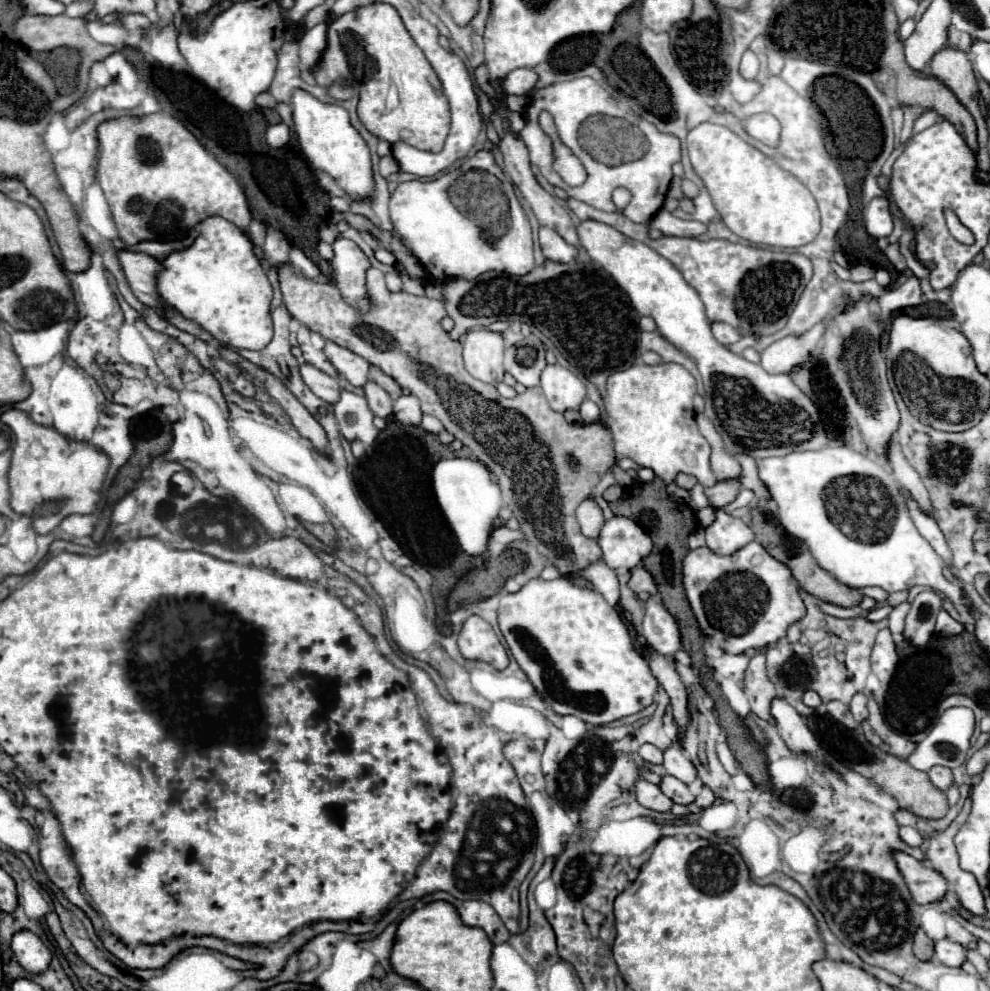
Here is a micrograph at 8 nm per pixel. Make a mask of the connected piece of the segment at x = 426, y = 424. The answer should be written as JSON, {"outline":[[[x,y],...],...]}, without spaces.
{"outline":[[[424,414],[424,416],[422,416],[422,422],[420,422],[420,426],[422,426],[424,430],[432,432],[432,434],[438,434],[438,432],[444,428],[444,426],[442,426],[442,422],[440,422],[438,418],[430,416],[430,414]]]}

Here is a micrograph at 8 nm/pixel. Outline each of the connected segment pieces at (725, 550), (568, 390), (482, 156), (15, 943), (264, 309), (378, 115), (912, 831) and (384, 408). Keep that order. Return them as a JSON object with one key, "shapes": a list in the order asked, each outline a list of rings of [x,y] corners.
{"shapes":[[[[718,510],[716,520],[706,528],[706,546],[716,554],[734,554],[752,540],[752,528],[724,510]]],[[[548,364],[542,370],[540,388],[556,412],[564,412],[568,408],[578,410],[580,402],[586,398],[586,384],[560,364]]],[[[488,150],[476,152],[476,156],[474,156],[474,168],[482,168],[482,170],[486,170],[486,172],[490,172],[490,174],[498,176],[500,180],[504,180],[504,172],[496,166],[494,156],[492,156]]],[[[20,930],[12,938],[12,950],[18,960],[18,964],[28,970],[30,974],[40,974],[48,968],[50,964],[50,950],[42,944],[42,940],[30,932],[30,930]]],[[[206,218],[196,226],[196,232],[200,236],[188,250],[172,252],[162,262],[158,276],[162,302],[194,320],[226,346],[262,350],[272,340],[272,286],[260,260],[252,254],[252,242],[224,218]]],[[[388,4],[362,6],[330,22],[328,46],[322,54],[320,64],[312,72],[320,86],[332,86],[334,82],[348,82],[354,88],[358,88],[360,92],[358,118],[366,126],[366,130],[376,138],[386,140],[390,144],[404,140],[414,148],[428,152],[442,150],[444,138],[448,136],[450,130],[448,100],[440,90],[440,80],[436,78],[432,66],[428,66],[428,60],[424,58],[424,54],[420,54],[420,48],[412,42],[412,36],[408,34],[408,30],[404,30],[404,24],[400,22],[400,14],[396,14],[392,6]]],[[[902,826],[900,828],[900,838],[908,846],[922,846],[922,842],[924,842],[924,838],[920,836],[920,832],[916,828],[910,828],[910,826]]],[[[368,382],[364,386],[364,394],[366,394],[366,400],[368,400],[368,406],[370,410],[380,416],[380,418],[388,418],[392,414],[392,398],[388,396],[386,390],[382,390],[376,382]]]]}

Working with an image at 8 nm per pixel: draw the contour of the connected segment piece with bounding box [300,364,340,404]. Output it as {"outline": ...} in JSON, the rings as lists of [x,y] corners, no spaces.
{"outline":[[[302,364],[300,366],[300,374],[306,382],[306,386],[316,394],[320,396],[324,402],[330,402],[330,404],[336,404],[340,400],[340,384],[336,378],[324,374],[322,370],[314,368],[312,364]]]}

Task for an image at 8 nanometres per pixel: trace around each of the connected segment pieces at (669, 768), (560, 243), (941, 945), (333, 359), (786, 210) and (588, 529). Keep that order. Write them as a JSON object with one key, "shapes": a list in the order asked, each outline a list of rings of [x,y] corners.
{"shapes":[[[[674,742],[672,746],[668,746],[664,750],[664,762],[662,762],[662,766],[666,768],[666,772],[670,776],[682,780],[684,784],[690,784],[690,782],[696,780],[696,768],[692,766],[692,762],[688,762],[688,758],[680,750],[678,742]]],[[[546,226],[538,228],[538,242],[544,256],[554,262],[572,262],[578,254],[576,246],[566,244],[564,238],[560,238],[552,228],[546,228]]],[[[944,938],[944,940],[938,940],[936,942],[936,960],[944,966],[950,966],[950,968],[958,968],[966,962],[966,948]]],[[[326,342],[324,354],[326,354],[328,362],[338,370],[338,374],[344,376],[352,386],[364,386],[368,382],[370,364],[364,358],[360,358],[358,354],[350,352],[334,342]]],[[[700,124],[688,138],[694,172],[704,182],[722,222],[740,238],[770,248],[800,248],[820,232],[820,214],[808,188],[772,158],[724,126]]],[[[586,498],[586,500],[578,506],[576,518],[578,518],[578,524],[580,524],[580,528],[582,528],[582,534],[588,536],[588,538],[596,538],[596,534],[600,532],[600,526],[604,524],[602,510],[598,508],[598,504],[596,504],[594,498]]]]}

